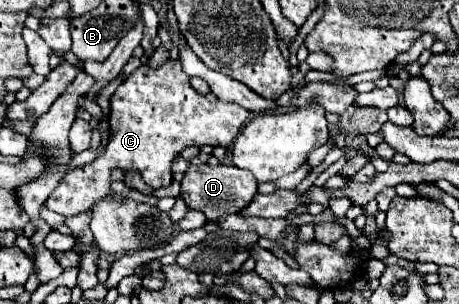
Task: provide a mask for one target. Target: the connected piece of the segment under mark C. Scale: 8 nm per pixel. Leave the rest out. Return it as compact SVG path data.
M168 59L158 69L150 69L148 65L136 69L112 95L110 109L110 141L106 151L92 163L74 167L62 177L46 201L50 211L56 211L64 217L90 211L108 195L114 181L114 169L120 169L122 173L138 173L144 183L154 189L168 187L172 183L172 163L186 147L228 147L238 137L250 115L250 111L236 103L212 103L194 91L178 59Z

